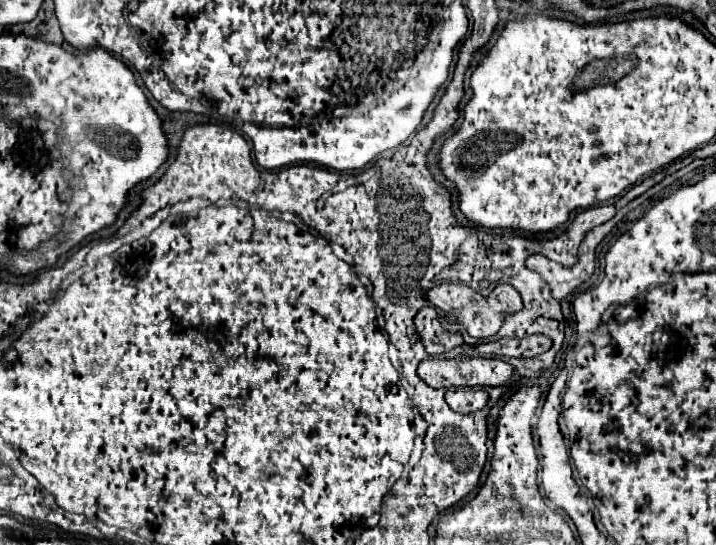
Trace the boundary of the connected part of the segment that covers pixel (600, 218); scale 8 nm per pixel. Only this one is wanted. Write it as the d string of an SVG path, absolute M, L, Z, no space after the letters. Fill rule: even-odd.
M616 204L602 205L598 208L588 208L586 210L580 210L574 218L574 222L566 228L564 236L570 234L570 236L578 236L582 238L588 230L598 226L598 224L603 224L604 222L610 220L617 213L618 206Z

